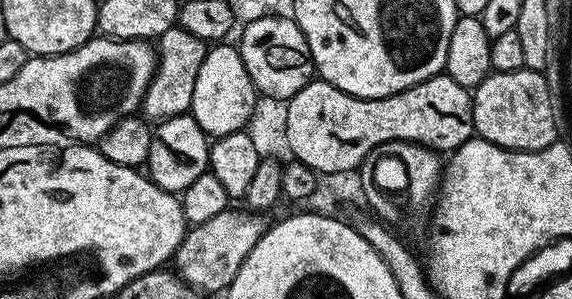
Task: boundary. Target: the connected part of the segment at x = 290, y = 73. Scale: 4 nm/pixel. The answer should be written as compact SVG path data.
M264 16L257 21L243 25L238 47L240 57L250 74L252 85L261 97L273 96L276 100L287 102L298 90L311 84L314 79L314 65L310 46L295 19L280 16Z

